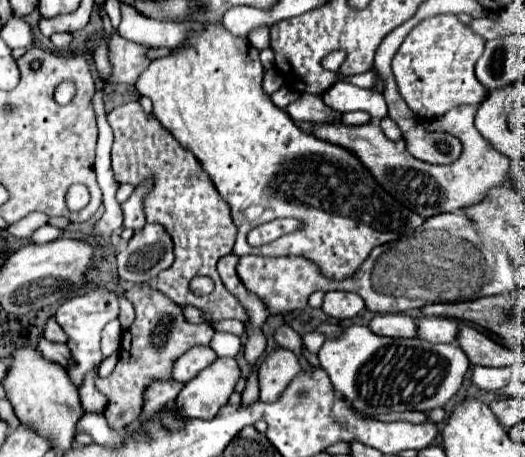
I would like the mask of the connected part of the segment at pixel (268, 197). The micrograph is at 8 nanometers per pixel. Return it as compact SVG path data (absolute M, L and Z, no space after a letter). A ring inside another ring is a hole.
M206 25L202 33L190 35L170 57L154 59L138 79L136 87L144 97L152 99L156 119L166 125L184 149L192 151L220 197L230 207L232 221L238 227L238 239L234 245L234 253L238 257L248 253L264 257L302 255L316 261L322 273L330 279L348 277L374 247L396 241L404 233L420 227L424 219L390 197L370 177L370 173L366 173L366 169L346 153L346 149L318 141L314 135L300 133L290 115L284 109L278 109L270 97L262 93L262 75L264 69L258 59L258 51L252 45L230 37L224 25ZM278 217L298 219L300 229L268 245L250 247L246 241L248 227L262 225Z

